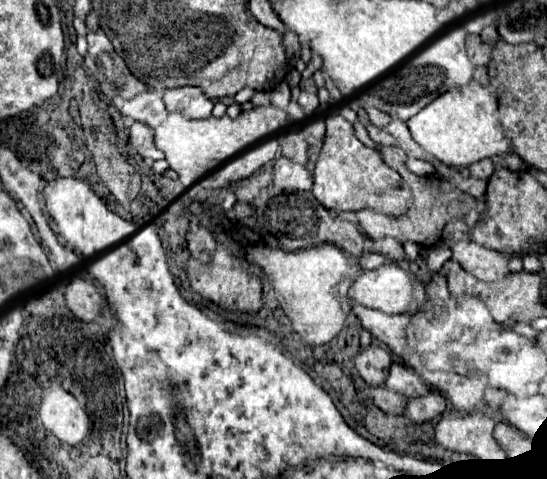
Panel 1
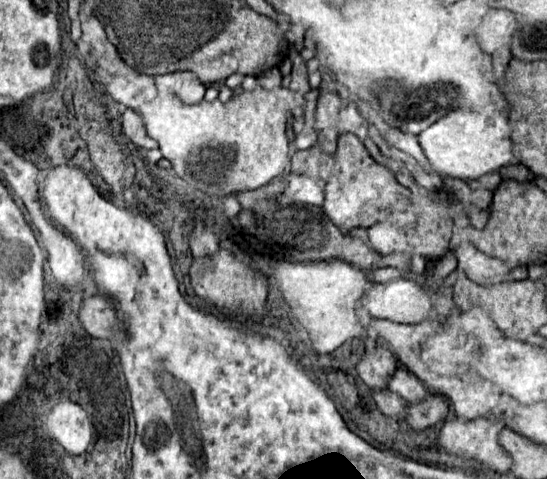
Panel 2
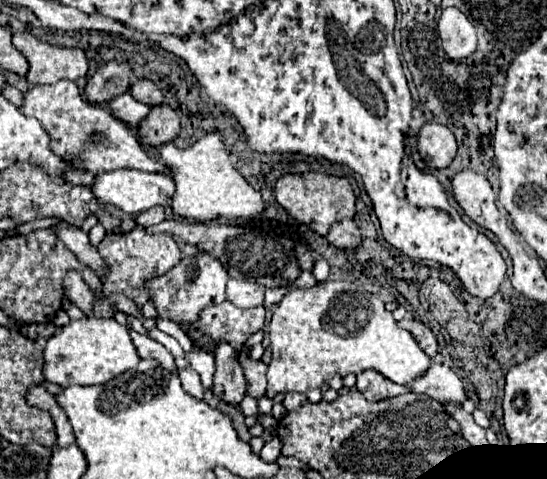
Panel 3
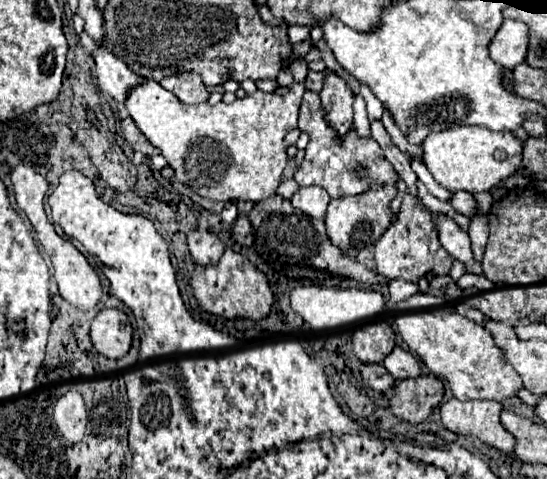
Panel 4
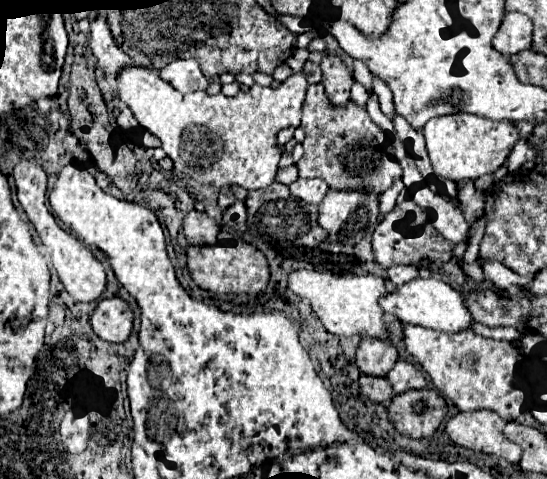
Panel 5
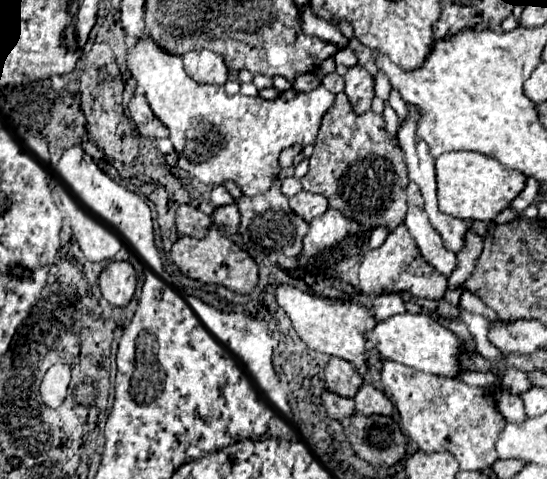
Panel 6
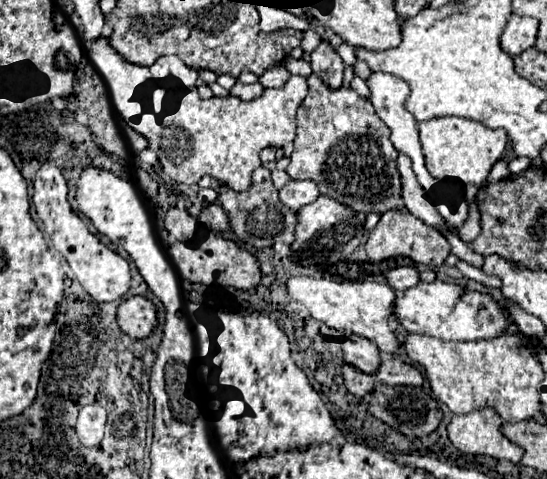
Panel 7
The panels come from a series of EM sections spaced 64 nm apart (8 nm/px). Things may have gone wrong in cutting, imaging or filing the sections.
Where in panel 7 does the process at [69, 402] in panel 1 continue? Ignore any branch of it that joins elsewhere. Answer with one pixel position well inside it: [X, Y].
[92, 424]

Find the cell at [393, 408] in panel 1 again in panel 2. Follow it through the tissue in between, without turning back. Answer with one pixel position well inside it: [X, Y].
[392, 405]

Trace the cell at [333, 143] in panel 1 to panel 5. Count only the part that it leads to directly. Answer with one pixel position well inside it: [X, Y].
[347, 215]

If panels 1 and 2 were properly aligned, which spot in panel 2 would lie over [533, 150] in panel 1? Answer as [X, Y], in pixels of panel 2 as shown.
[540, 161]

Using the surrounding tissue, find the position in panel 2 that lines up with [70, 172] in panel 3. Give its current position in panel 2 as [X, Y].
[470, 326]

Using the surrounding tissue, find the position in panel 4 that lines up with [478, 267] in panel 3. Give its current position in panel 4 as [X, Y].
[74, 201]

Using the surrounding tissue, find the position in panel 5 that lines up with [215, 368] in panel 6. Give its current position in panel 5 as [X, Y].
[227, 390]

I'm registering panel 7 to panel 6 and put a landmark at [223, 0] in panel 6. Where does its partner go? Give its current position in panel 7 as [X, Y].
[181, 8]

